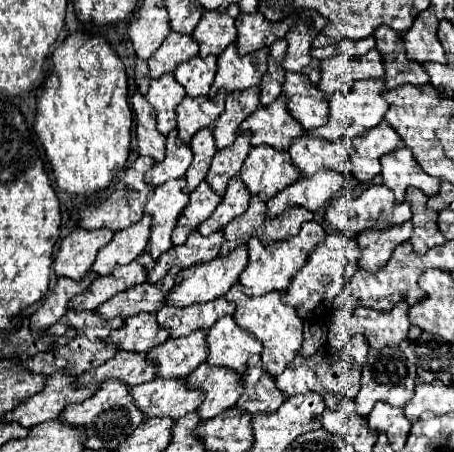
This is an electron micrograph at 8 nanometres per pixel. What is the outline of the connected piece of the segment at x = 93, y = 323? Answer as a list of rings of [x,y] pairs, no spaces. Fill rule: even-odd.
[[[67,312],[57,324],[53,324],[47,334],[49,336],[63,336],[67,328],[75,328],[79,336],[85,336],[89,340],[105,340],[111,330],[117,330],[123,326],[123,320],[99,320],[95,312]]]

